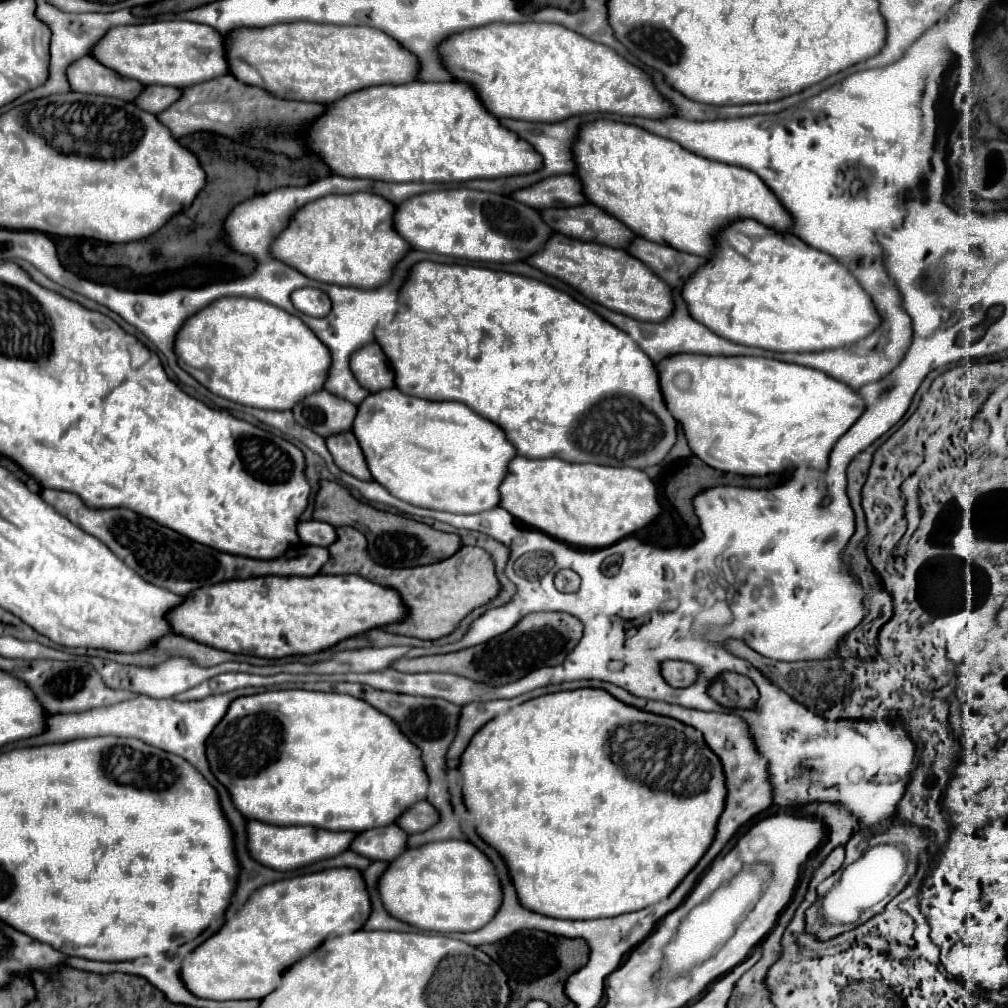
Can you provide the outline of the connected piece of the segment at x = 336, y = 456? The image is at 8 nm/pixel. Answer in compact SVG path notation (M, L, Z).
M351 432L327 438L327 448L329 448L335 464L343 472L347 472L347 474L351 474L351 476L355 476L357 480L363 480L363 482L373 480L369 470L367 470L361 446L359 446L357 438Z

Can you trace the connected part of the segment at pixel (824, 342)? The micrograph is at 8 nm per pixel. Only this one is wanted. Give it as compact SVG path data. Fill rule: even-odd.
M739 220L721 232L719 248L713 260L699 268L683 286L683 300L695 320L715 334L743 346L765 348L773 352L821 352L845 348L863 340L879 326L879 312L871 296L861 288L847 266L833 256L819 252L797 236L775 232L755 220Z

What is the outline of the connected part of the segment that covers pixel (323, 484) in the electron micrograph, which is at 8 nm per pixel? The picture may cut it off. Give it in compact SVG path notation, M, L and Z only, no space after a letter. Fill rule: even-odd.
M321 480L319 490L315 494L315 512L313 520L327 522L333 526L353 526L359 532L365 534L369 542L369 554L377 564L391 566L391 568L409 568L409 566L423 566L423 564L433 564L439 560L449 558L457 548L461 546L461 540L457 534L445 534L439 530L429 528L427 524L421 524L417 520L391 514L391 512L381 512L371 508L369 504L363 504L355 500L347 488L335 482Z

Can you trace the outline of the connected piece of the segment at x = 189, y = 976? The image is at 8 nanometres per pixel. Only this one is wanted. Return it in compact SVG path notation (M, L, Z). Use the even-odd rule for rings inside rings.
M331 868L267 884L255 890L215 936L185 958L183 982L199 998L261 1000L279 986L283 972L319 948L319 942L361 930L369 916L371 898L357 868Z

